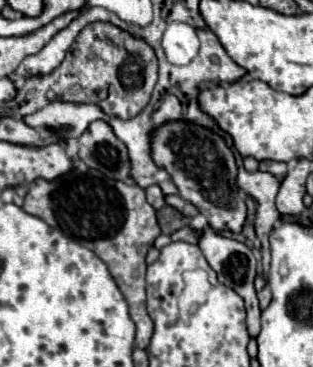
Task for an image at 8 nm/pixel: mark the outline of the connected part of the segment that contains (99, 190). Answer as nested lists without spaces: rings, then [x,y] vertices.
[[[72,169],[56,181],[36,179],[30,183],[22,209],[94,251],[108,265],[110,275],[128,301],[130,317],[136,323],[136,347],[146,349],[154,333],[154,323],[146,311],[146,253],[160,235],[160,227],[154,207],[146,201],[144,189],[136,183],[108,179],[96,169],[84,173]]]

